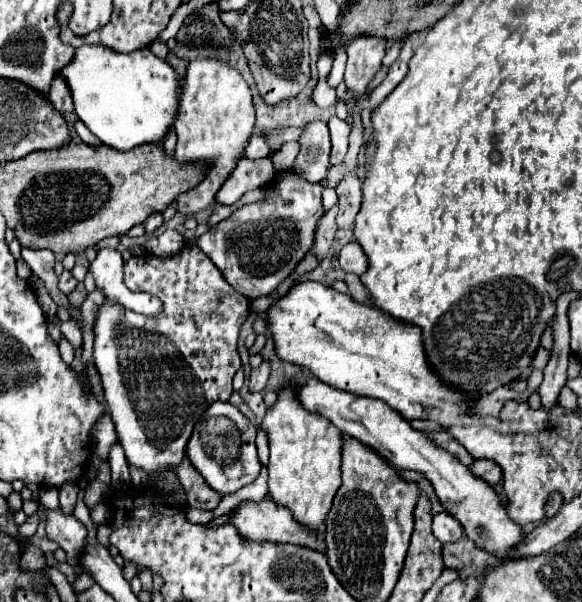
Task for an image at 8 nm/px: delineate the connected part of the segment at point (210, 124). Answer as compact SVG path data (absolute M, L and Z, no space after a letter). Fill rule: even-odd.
M197 59L187 67L183 79L183 93L177 107L177 121L173 129L177 133L175 157L179 161L205 161L209 165L207 177L187 193L177 197L177 209L185 215L195 215L215 203L215 193L221 183L235 169L237 161L243 157L243 149L253 133L255 109L251 101L251 91L241 73L227 61Z

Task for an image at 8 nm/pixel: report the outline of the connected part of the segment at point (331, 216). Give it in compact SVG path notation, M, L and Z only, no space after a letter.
M337 205L329 213L325 213L325 217L321 219L321 223L317 227L313 249L311 249L311 253L317 259L325 259L327 253L329 253L329 249L331 249L331 245L333 245L333 237L335 237L335 231L337 231L335 215L337 215Z

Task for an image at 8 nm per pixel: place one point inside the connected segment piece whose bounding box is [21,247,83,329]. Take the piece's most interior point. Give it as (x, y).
(41, 262)

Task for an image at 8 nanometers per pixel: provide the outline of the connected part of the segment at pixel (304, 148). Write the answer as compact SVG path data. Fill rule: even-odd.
M311 121L303 127L299 137L299 155L295 159L293 171L311 183L319 183L327 177L331 139L325 121Z

